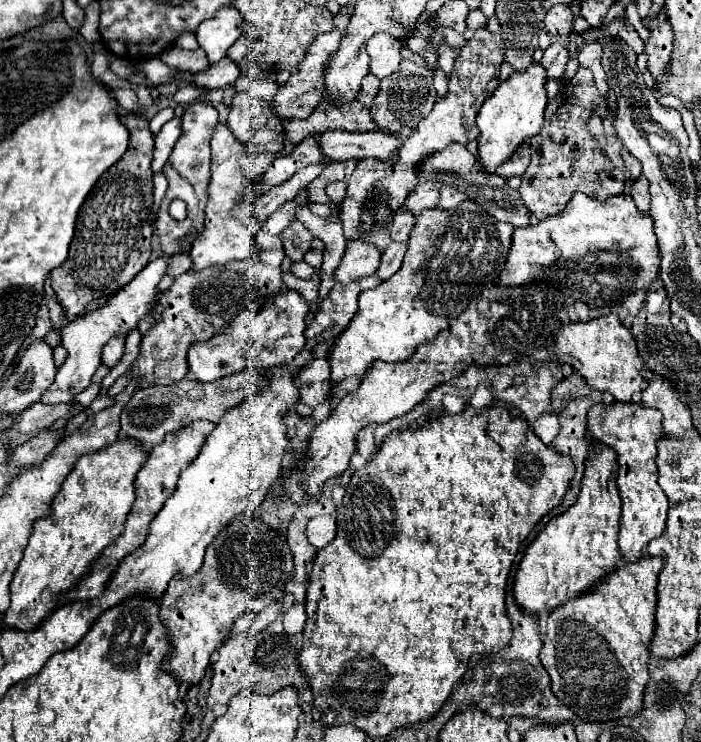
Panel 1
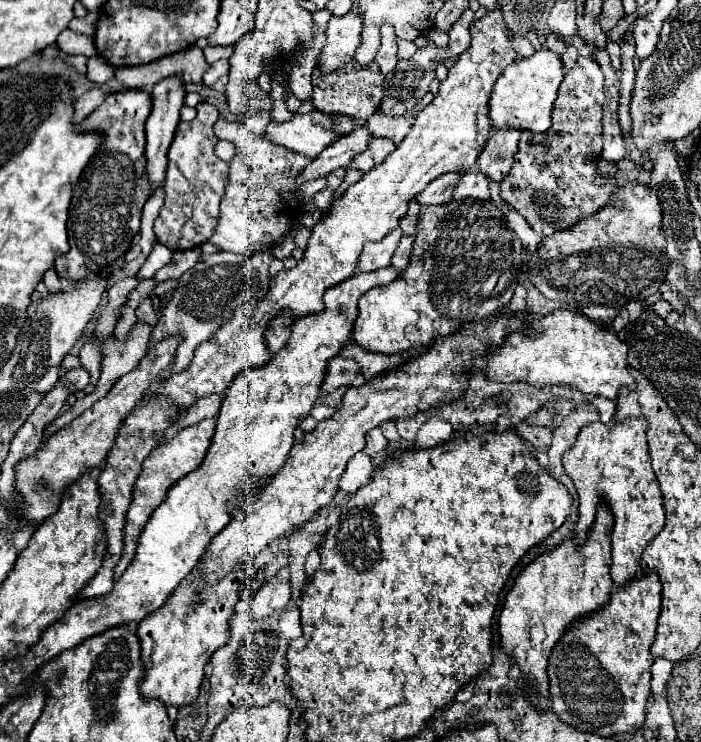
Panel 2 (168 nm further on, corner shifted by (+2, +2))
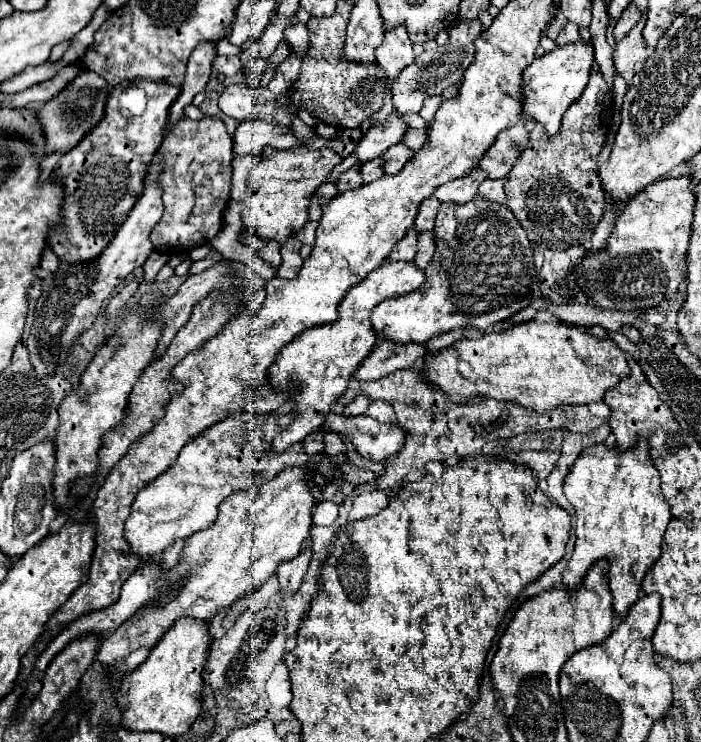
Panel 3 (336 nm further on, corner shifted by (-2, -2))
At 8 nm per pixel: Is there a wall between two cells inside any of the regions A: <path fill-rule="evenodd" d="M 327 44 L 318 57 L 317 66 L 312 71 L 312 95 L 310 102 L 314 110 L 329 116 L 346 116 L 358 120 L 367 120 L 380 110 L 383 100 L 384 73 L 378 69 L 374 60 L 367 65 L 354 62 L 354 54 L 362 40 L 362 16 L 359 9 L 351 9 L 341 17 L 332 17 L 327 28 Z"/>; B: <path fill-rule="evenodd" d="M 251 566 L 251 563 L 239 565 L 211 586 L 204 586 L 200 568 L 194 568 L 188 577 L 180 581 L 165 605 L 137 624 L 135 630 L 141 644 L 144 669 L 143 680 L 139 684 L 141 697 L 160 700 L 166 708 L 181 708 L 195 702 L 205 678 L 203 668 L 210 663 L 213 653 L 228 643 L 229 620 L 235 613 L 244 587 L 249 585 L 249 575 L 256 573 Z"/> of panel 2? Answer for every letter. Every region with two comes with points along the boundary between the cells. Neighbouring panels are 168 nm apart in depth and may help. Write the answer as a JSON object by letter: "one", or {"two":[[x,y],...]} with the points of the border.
{"A":{"two":[[353,61],[351,60],[342,67],[326,74],[323,74],[317,68],[317,65]]},"B":"one"}

